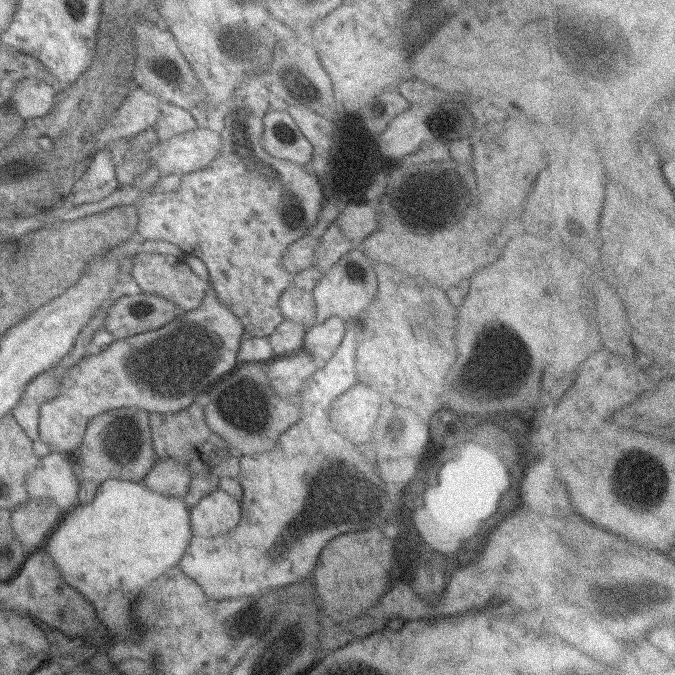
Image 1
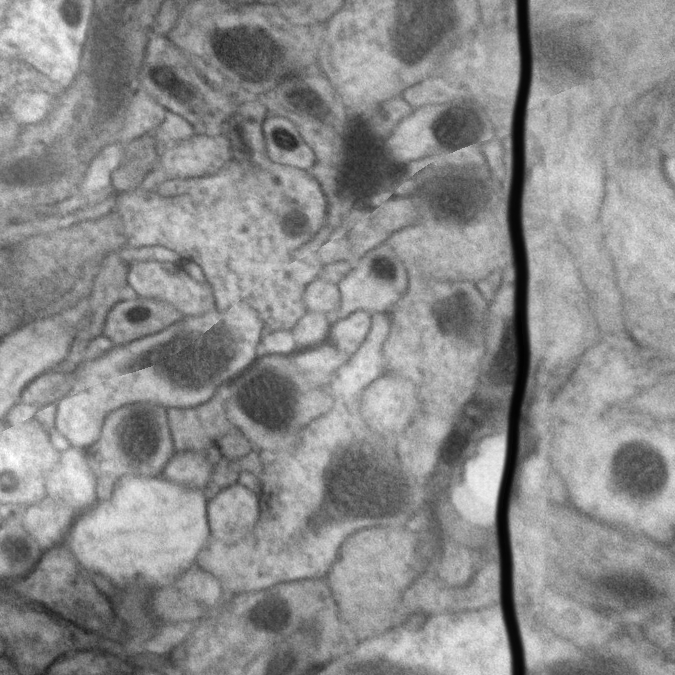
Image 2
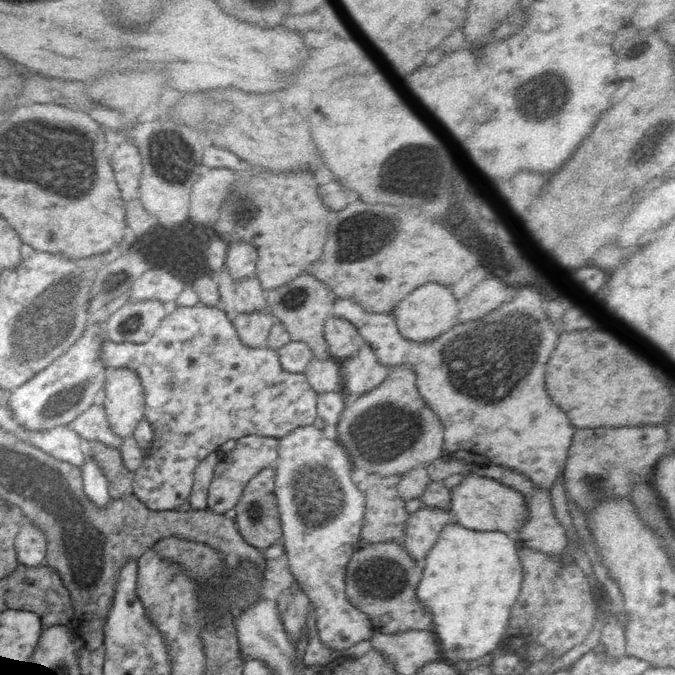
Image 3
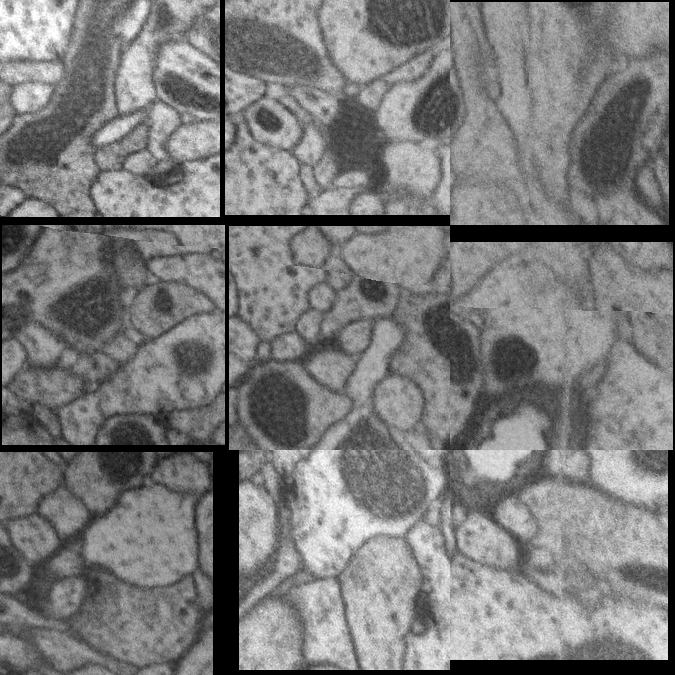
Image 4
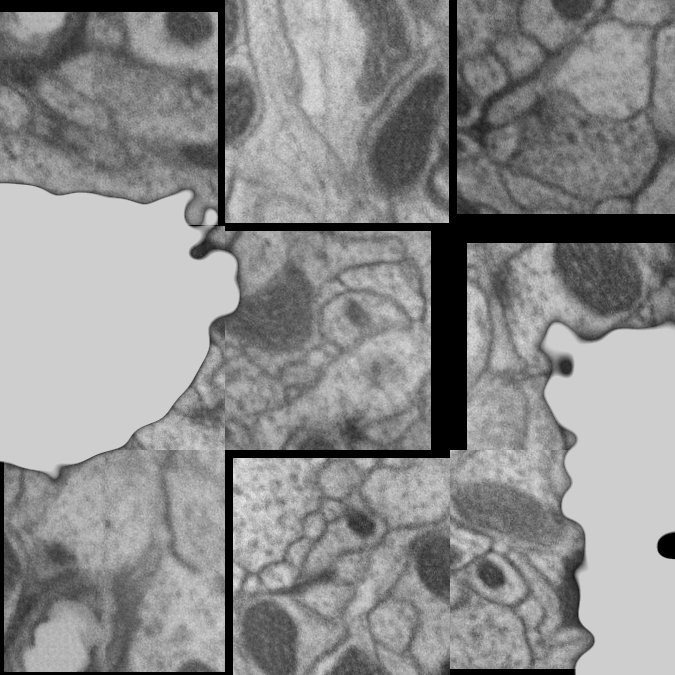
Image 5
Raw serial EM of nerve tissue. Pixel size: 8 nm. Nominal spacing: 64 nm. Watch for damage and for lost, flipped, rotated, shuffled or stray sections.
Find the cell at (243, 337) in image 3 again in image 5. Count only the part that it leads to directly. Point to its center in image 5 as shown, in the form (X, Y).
(340, 479)

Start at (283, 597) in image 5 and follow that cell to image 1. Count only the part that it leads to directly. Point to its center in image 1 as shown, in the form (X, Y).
(241, 408)

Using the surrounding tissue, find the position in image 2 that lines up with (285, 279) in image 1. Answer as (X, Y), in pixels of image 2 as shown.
(308, 273)

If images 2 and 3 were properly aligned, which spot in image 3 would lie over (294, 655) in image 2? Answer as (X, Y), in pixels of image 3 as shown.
(639, 480)

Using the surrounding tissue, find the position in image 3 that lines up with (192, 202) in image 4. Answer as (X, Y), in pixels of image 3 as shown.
(184, 416)

